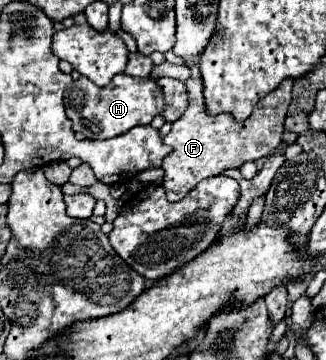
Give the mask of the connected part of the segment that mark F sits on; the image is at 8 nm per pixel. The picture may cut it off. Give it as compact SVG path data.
M190 77L186 81L188 91L188 109L180 119L172 123L170 133L164 137L164 143L172 145L172 153L164 157L164 189L166 199L178 201L190 189L194 189L202 179L220 175L228 167L240 167L246 161L256 161L260 157L272 155L282 143L284 133L284 117L290 105L292 79L284 79L276 91L270 91L260 103L254 107L252 115L244 121L236 121L232 115L208 115L204 97L202 97L202 79Z

